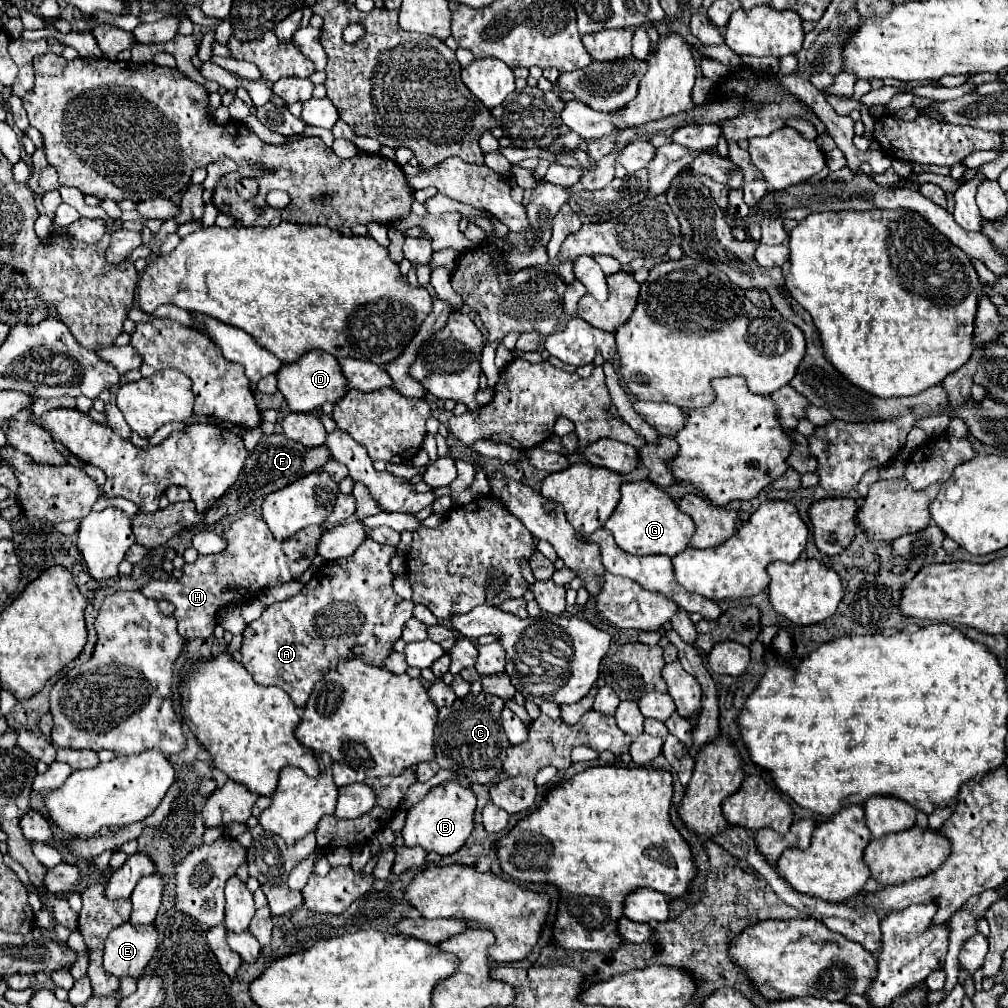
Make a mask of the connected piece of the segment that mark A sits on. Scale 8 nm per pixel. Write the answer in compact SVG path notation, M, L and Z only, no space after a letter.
M370 537L360 543L358 551L350 557L326 561L316 569L312 579L302 587L302 591L286 601L278 601L264 609L260 619L250 623L244 629L242 641L242 665L254 677L258 685L276 685L282 687L296 707L304 709L314 685L330 671L338 661L362 659L370 665L384 665L384 659L392 653L392 645L402 635L404 623L412 617L414 603L396 595L392 587L390 559L396 549L390 545L380 545Z

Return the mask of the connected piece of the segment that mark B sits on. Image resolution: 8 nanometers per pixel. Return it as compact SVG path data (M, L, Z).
M446 781L428 791L428 795L408 809L406 825L402 829L404 845L420 845L424 851L436 851L438 855L456 853L468 839L474 829L474 809L476 797L468 787L462 787L458 781Z

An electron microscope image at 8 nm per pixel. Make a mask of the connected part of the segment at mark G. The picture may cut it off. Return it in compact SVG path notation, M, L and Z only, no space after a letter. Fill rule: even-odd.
M650 481L624 483L620 487L620 503L602 525L612 533L616 545L630 555L668 555L674 557L684 551L694 533L694 521L682 513L668 493Z

